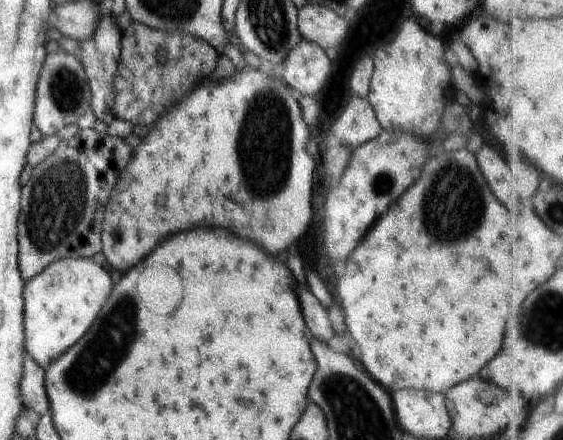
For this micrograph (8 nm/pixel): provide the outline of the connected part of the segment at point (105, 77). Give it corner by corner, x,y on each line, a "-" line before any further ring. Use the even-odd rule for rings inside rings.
103,16
98,20
96,24
96,30
94,30
94,36
88,38
88,40
78,41
80,46
80,54
77,58
86,72
86,80
88,80
88,86
90,86
90,94
92,100
90,100
90,111
94,113
94,116
105,124
111,124
117,117
112,110
112,96
114,96
114,76
118,72
118,60
120,60
121,52
121,38
123,30
112,20
111,16

